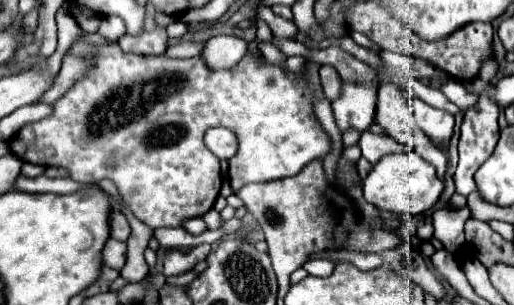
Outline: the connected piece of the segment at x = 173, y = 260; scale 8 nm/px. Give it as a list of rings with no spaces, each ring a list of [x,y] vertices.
[[[199,244],[199,246],[195,246],[195,248],[193,248],[191,252],[187,252],[187,254],[177,252],[177,250],[169,250],[169,252],[165,254],[165,258],[163,258],[163,260],[165,260],[165,262],[163,262],[163,274],[165,274],[165,278],[169,278],[169,276],[179,276],[179,274],[183,274],[183,272],[193,270],[199,260],[205,260],[205,258],[207,258],[209,250],[211,250],[209,244]]]

